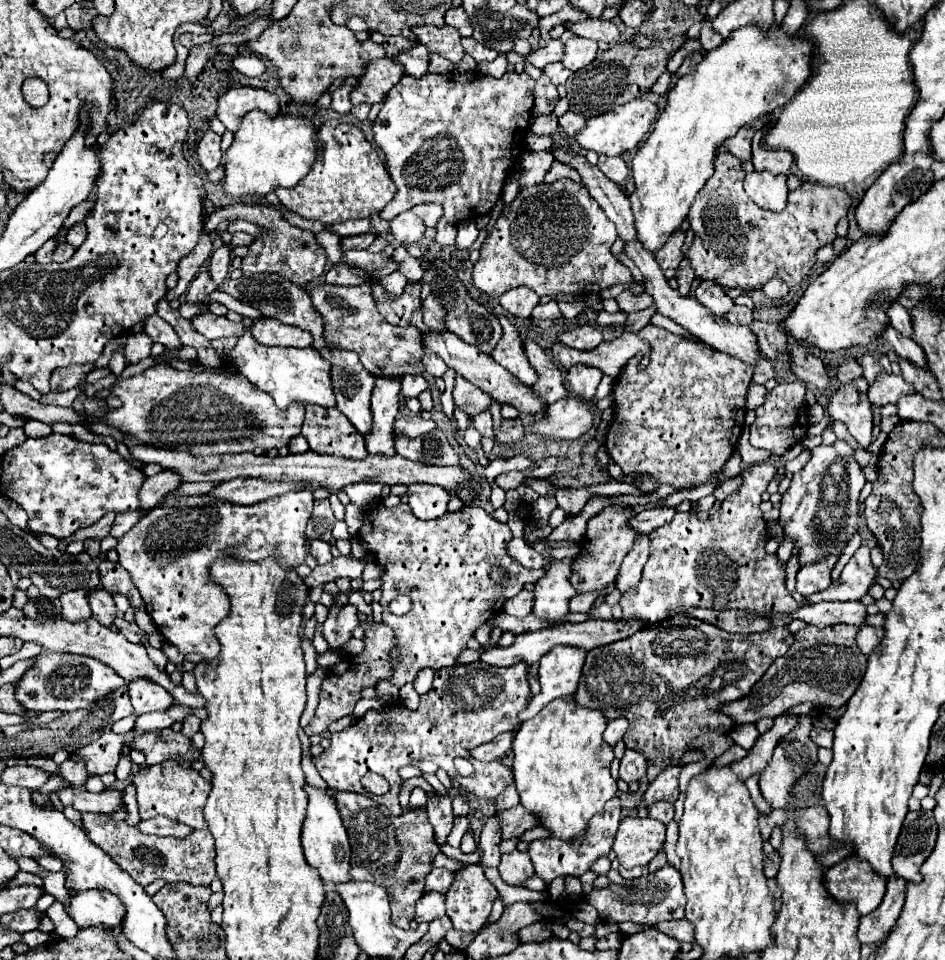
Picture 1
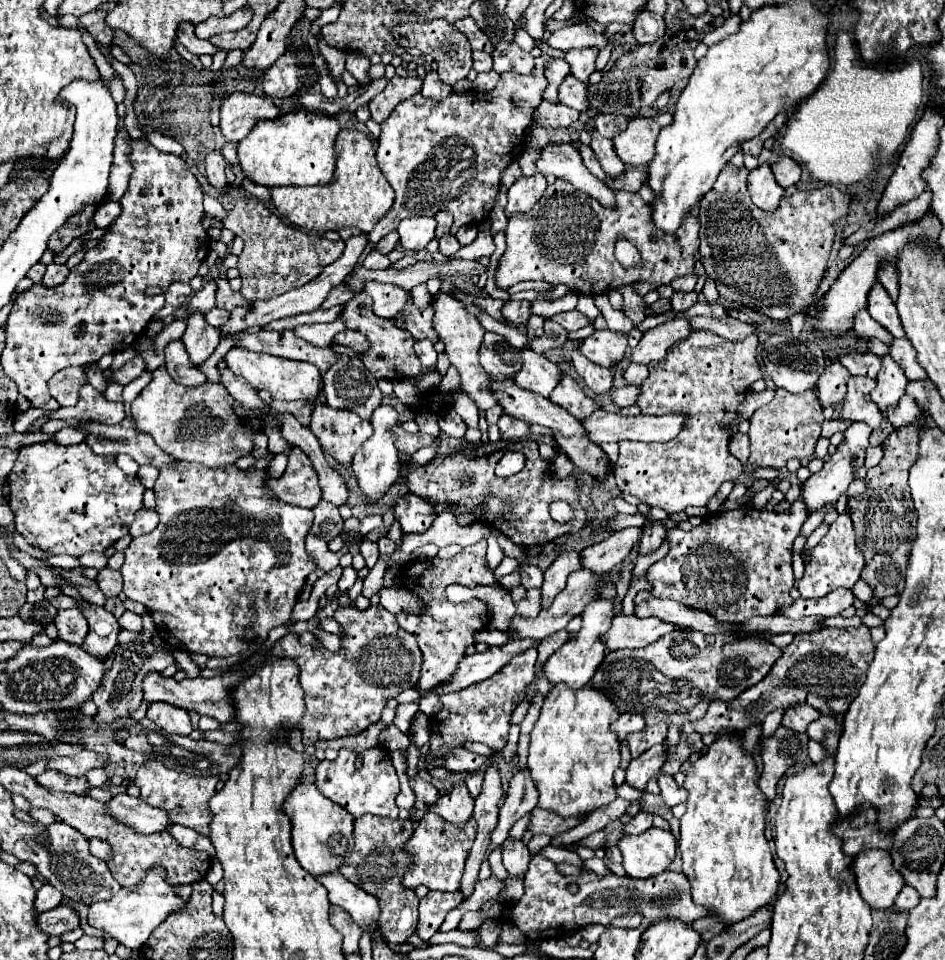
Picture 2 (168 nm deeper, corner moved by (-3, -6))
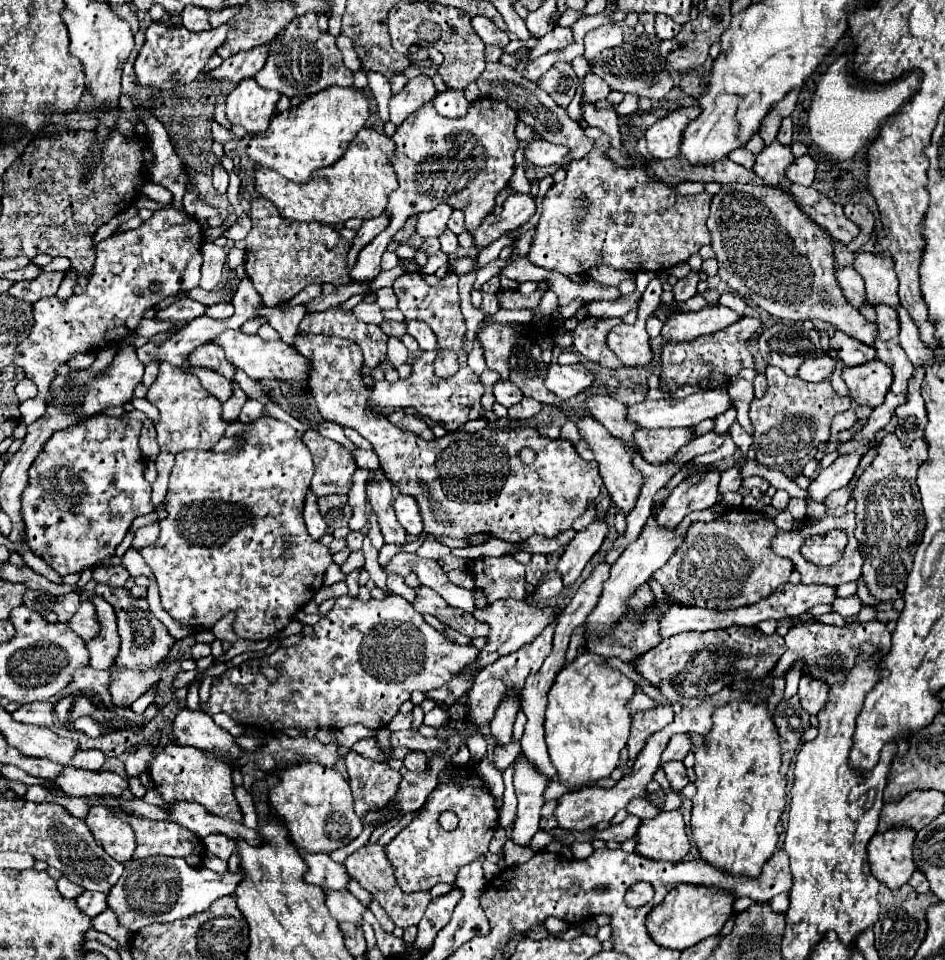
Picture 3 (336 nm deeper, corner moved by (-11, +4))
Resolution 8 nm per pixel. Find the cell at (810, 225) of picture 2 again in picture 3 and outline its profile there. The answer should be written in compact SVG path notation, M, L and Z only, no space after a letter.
M721 184L721 190L711 200L711 216L707 220L711 232L711 246L719 262L719 276L727 282L741 298L751 300L769 314L785 320L825 320L837 330L861 340L863 344L873 344L877 336L877 326L867 322L859 308L847 304L839 282L835 280L835 238L813 222L797 204L797 200L781 190L763 184Z

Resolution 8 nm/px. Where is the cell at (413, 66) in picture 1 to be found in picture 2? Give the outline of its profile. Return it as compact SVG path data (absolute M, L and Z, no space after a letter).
M429 72L429 74L425 76L423 90L421 90L421 96L423 96L423 98L443 100L443 98L447 98L451 92L453 92L453 88L447 86L447 84L443 84L435 72Z

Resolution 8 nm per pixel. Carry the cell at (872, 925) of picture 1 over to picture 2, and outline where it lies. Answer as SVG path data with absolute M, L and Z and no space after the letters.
M903 886L903 890L895 898L895 908L897 910L907 910L907 908L913 908L915 904L919 904L919 900L921 900L921 896L915 888Z

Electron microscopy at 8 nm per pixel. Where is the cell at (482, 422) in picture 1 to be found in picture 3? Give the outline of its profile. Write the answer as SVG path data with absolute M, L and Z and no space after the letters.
M497 382L493 388L493 394L495 394L495 400L505 408L511 408L519 400L523 400L523 392L515 388L511 382Z

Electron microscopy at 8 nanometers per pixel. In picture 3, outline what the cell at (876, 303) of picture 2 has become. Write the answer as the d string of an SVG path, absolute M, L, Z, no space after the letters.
M859 252L855 258L855 270L865 280L869 304L887 304L899 310L901 300L897 296L897 274L893 270L891 256Z

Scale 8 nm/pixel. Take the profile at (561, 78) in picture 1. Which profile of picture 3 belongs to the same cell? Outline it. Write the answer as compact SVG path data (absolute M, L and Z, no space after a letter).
M587 74L583 78L583 96L587 100L597 102L597 100L603 100L607 94L609 94L609 86L603 80L599 80L595 74L591 74L591 76Z

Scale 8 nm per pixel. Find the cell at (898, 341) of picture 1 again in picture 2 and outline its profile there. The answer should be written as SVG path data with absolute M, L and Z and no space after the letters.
M859 310L859 314L855 314L855 326L853 330L859 334L859 336L873 336L885 344L891 344L891 334L879 324L875 322L867 310Z

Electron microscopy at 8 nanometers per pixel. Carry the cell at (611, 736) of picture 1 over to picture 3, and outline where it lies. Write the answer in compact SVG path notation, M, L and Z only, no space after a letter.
M637 690L633 694L633 698L627 702L627 708L631 710L631 714L635 714L639 710L649 710L649 708L655 708L655 706L657 706L657 702L651 700L649 696L645 696L641 690Z

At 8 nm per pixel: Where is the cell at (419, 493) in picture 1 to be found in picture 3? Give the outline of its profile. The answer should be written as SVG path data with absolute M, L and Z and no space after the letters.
M399 494L393 502L395 506L395 514L397 520L401 522L401 526L409 532L409 534L421 534L423 532L423 520L421 520L421 512L419 512L419 504L413 496L407 494Z

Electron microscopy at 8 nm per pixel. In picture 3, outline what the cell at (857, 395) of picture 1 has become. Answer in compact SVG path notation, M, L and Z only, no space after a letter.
M871 360L853 368L845 366L843 380L849 386L851 398L857 402L857 406L877 408L879 404L883 404L893 376L887 364L883 364L881 360Z

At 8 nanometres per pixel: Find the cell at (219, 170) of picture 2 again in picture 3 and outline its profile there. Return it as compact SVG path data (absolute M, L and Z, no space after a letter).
M215 164L213 166L213 186L217 192L225 194L227 192L227 186L229 186L229 172L221 166L221 164Z

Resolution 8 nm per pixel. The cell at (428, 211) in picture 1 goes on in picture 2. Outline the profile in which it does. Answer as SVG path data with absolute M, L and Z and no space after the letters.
M439 212L439 214L435 216L435 220L437 220L437 230L435 230L437 238L441 238L443 234L449 234L449 230L451 230L451 224L453 224L453 218L451 218L451 214L447 214L447 212Z

